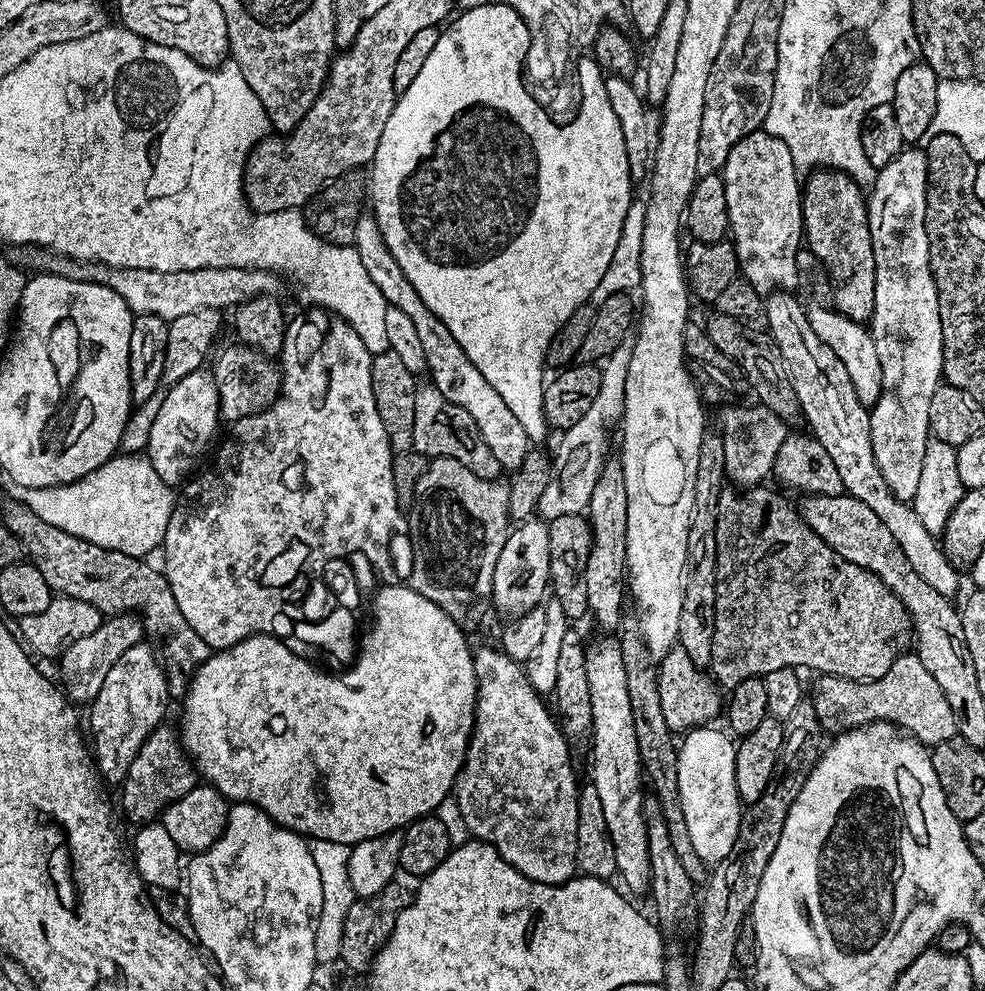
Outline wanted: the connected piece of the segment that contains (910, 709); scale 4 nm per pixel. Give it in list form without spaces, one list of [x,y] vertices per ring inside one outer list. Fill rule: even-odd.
[[[901,654],[894,666],[877,680],[847,680],[831,674],[821,675],[819,679],[814,703],[816,717],[825,733],[839,734],[885,720],[925,746],[941,744],[957,735],[954,710],[950,710],[942,686],[934,682],[934,674],[922,666],[920,657],[915,654]]]

